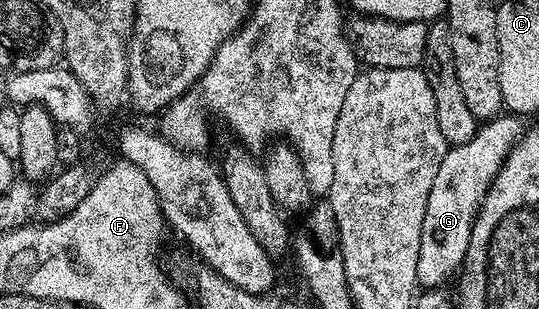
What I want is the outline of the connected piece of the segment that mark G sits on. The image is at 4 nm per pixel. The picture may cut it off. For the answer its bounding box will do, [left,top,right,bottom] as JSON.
[416,112,522,287]

